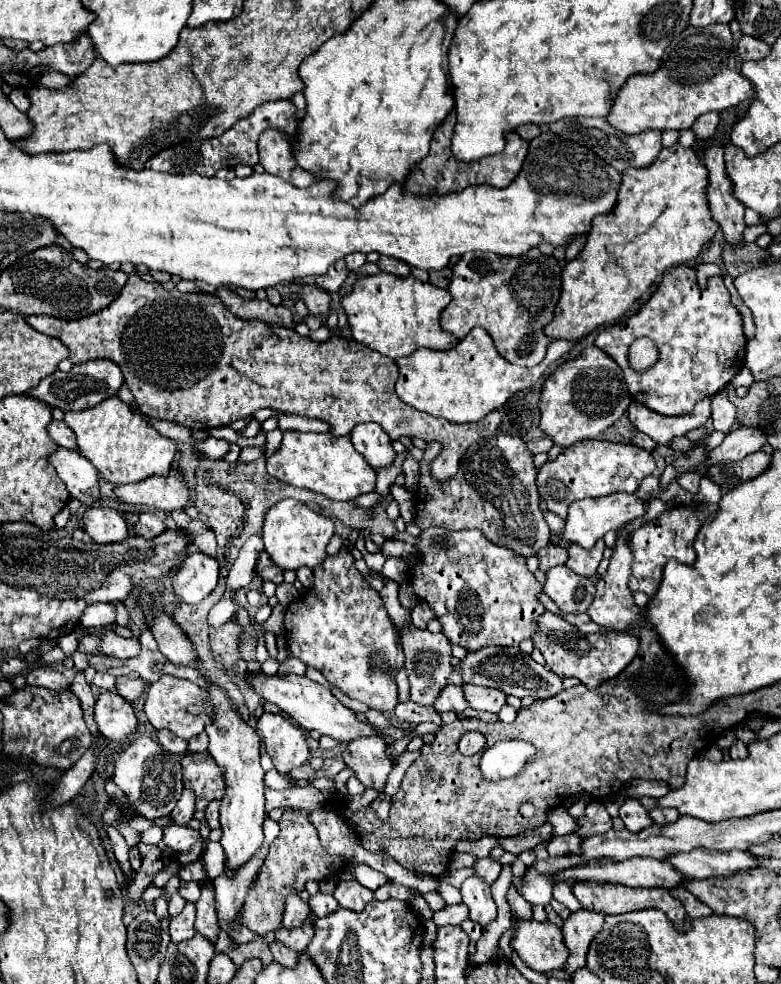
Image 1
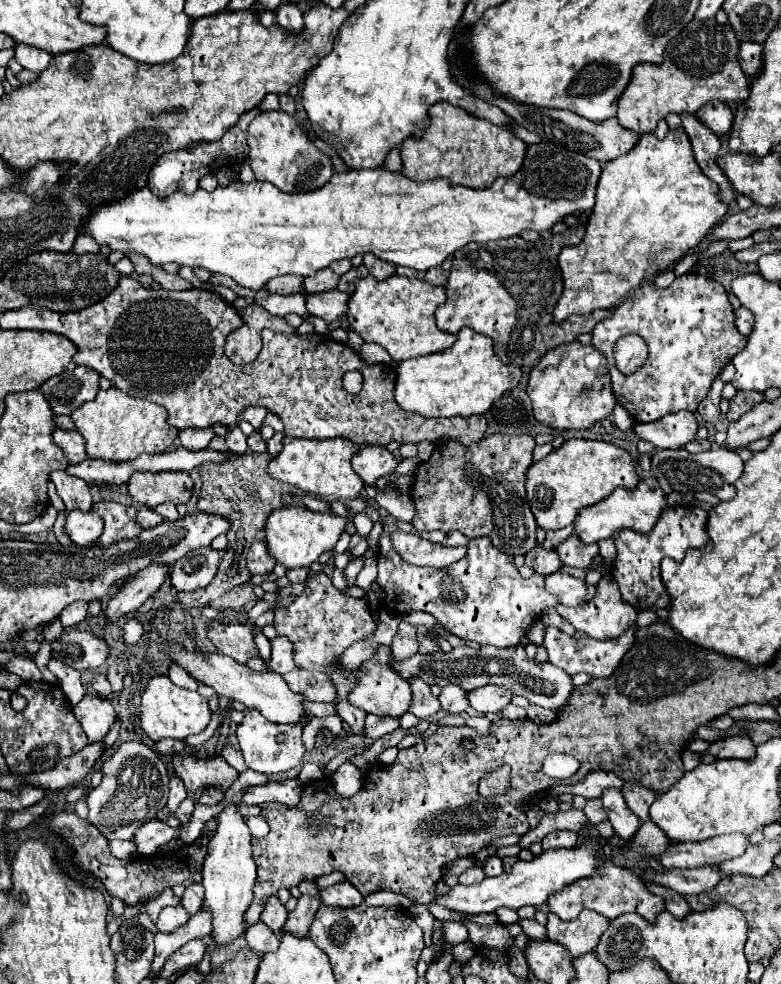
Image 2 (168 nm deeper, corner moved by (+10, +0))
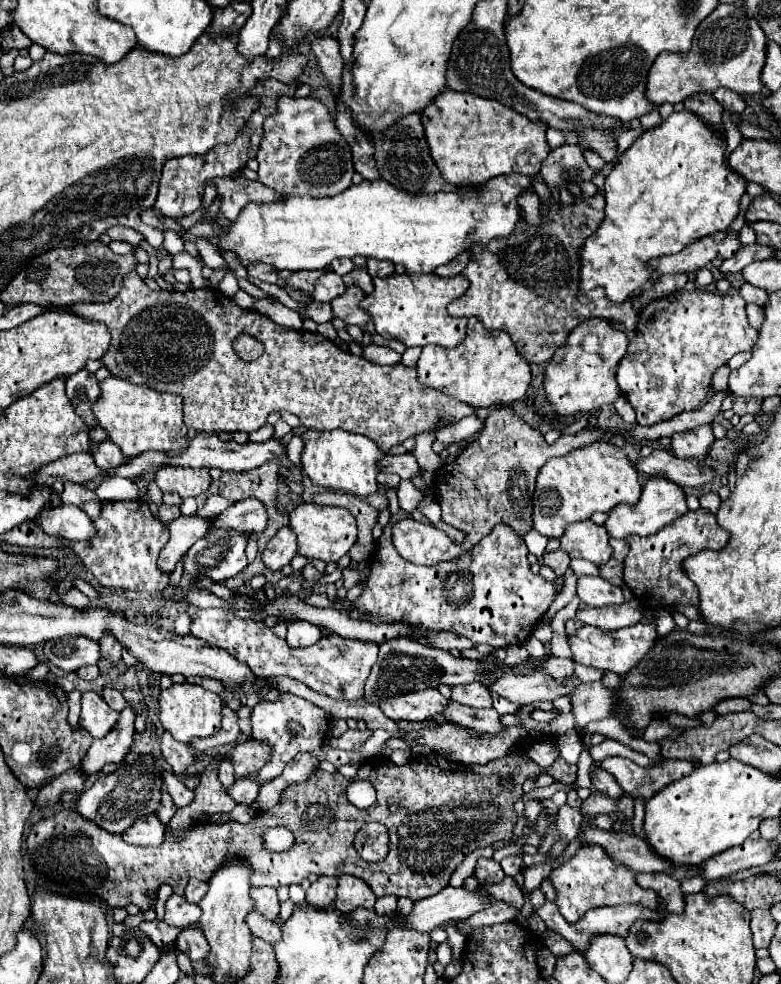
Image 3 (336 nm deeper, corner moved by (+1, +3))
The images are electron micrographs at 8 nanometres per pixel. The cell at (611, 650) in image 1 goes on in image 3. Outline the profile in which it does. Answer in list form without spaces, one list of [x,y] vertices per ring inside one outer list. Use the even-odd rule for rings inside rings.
[[[640,621],[634,627],[624,627],[610,633],[598,627],[584,625],[582,629],[578,629],[576,633],[568,637],[568,643],[570,643],[572,657],[576,663],[582,663],[586,667],[596,667],[600,671],[612,671],[612,673],[624,675],[626,671],[630,671],[630,667],[634,667],[644,657],[644,653],[650,649],[656,637],[658,637],[656,625],[650,621]]]

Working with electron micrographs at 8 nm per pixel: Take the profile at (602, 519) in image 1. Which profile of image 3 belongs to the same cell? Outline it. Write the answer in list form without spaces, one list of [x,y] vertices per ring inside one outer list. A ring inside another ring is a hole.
[[[650,477],[642,489],[642,497],[636,505],[616,505],[604,523],[606,531],[614,539],[624,539],[628,535],[654,535],[662,527],[670,525],[674,519],[682,517],[688,511],[684,491],[664,477]]]

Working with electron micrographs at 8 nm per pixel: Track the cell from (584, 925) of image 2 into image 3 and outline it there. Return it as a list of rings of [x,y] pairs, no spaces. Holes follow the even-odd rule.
[[[548,901],[536,911],[536,915],[540,915],[544,919],[544,923],[548,925],[548,929],[560,933],[566,941],[570,941],[576,951],[586,951],[590,947],[590,939],[596,937],[596,935],[618,935],[618,937],[626,937],[630,925],[636,919],[660,919],[658,911],[648,911],[648,909],[642,909],[640,905],[618,905],[618,907],[598,907],[598,909],[590,909],[580,921],[568,923],[560,915],[556,903],[548,903]]]

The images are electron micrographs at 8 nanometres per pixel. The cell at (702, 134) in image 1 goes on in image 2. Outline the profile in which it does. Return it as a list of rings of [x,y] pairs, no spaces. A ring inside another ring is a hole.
[[[713,100],[705,104],[705,108],[699,108],[697,116],[705,126],[709,126],[715,134],[727,134],[733,124],[733,112],[727,104],[721,104],[719,100]]]

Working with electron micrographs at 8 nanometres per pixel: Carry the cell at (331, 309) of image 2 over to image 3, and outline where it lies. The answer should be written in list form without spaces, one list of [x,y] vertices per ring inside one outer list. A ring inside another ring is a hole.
[[[348,287],[342,297],[334,299],[334,301],[330,303],[334,315],[340,317],[340,319],[346,321],[346,323],[352,323],[352,325],[360,325],[360,327],[366,325],[368,319],[370,319],[370,315],[358,307],[358,303],[362,301],[362,297],[364,297],[362,289],[358,289],[358,287]]]

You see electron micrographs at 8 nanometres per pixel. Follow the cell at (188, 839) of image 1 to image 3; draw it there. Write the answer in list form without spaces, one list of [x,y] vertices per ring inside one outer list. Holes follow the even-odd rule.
[[[150,813],[150,817],[142,817],[138,825],[130,827],[130,833],[124,833],[122,839],[130,845],[142,845],[142,847],[160,847],[164,841],[166,825],[160,823],[160,819]]]

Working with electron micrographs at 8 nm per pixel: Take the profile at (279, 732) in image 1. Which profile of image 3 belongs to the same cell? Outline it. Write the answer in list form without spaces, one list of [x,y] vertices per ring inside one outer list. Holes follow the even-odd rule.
[[[284,693],[280,701],[260,701],[252,709],[250,721],[252,721],[252,735],[250,737],[254,741],[260,741],[260,743],[264,743],[264,745],[268,745],[272,749],[272,759],[258,773],[258,779],[262,783],[272,781],[274,777],[278,777],[284,771],[284,767],[298,753],[320,755],[322,741],[326,739],[326,733],[328,733],[328,717],[326,717],[326,713],[318,705],[314,705],[314,703],[310,703],[310,701],[302,699],[302,697],[290,695],[290,693]]]

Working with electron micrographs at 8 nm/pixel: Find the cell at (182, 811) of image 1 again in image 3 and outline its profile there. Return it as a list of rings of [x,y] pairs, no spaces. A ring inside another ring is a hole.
[[[170,733],[162,735],[162,755],[178,777],[184,777],[188,771],[188,765],[196,759],[194,751],[184,743],[178,743],[174,737],[170,737]]]

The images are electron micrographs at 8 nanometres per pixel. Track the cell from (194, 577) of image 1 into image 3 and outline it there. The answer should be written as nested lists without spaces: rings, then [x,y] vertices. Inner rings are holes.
[[[214,531],[202,537],[202,541],[194,543],[184,557],[184,573],[192,579],[212,579],[212,581],[226,581],[240,573],[246,561],[246,535],[222,537],[218,533],[228,531]]]

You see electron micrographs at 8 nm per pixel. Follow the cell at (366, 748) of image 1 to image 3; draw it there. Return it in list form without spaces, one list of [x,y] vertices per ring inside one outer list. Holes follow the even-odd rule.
[[[198,609],[192,613],[192,635],[206,643],[226,649],[238,661],[250,665],[256,677],[292,677],[306,683],[316,693],[324,693],[332,699],[360,701],[364,699],[364,683],[378,659],[378,643],[344,639],[340,635],[322,637],[310,647],[290,649],[284,639],[278,639],[270,627],[254,619],[238,619],[226,609]]]

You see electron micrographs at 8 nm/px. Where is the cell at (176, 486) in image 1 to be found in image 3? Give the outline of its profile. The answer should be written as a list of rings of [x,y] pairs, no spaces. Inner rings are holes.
[[[160,469],[156,473],[156,483],[162,493],[178,493],[180,497],[198,497],[210,485],[208,469]]]

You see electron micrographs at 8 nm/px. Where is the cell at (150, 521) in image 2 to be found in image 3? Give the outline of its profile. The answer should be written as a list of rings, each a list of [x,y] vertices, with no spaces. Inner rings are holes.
[[[160,505],[160,509],[158,509],[158,519],[160,519],[162,523],[170,523],[170,521],[174,521],[174,519],[178,519],[178,517],[180,517],[180,507]]]

